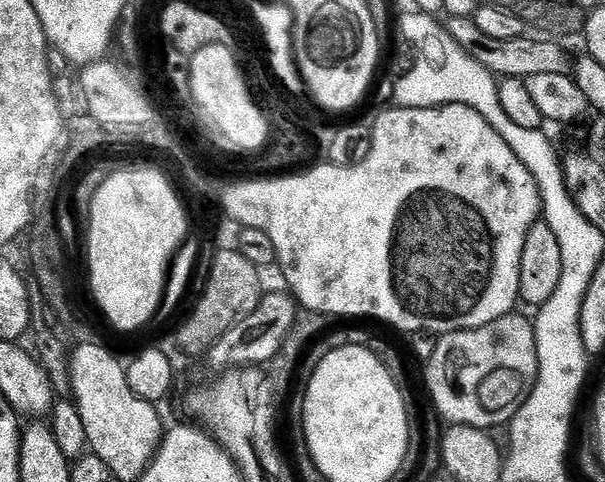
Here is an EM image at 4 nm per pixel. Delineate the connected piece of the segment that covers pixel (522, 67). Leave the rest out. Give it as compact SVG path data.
M450 17L446 23L446 30L453 39L461 45L475 60L481 62L492 75L506 78L506 79L528 79L537 74L569 74L573 68L573 60L570 59L568 54L555 42L547 39L535 40L531 36L524 36L522 38L511 38L507 40L493 39L485 35L479 28L477 28L472 17Z

